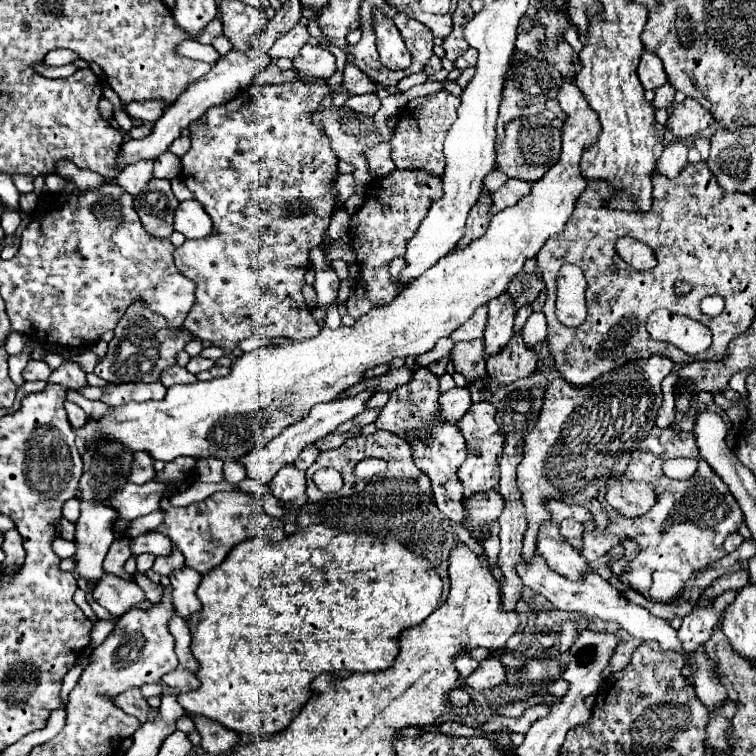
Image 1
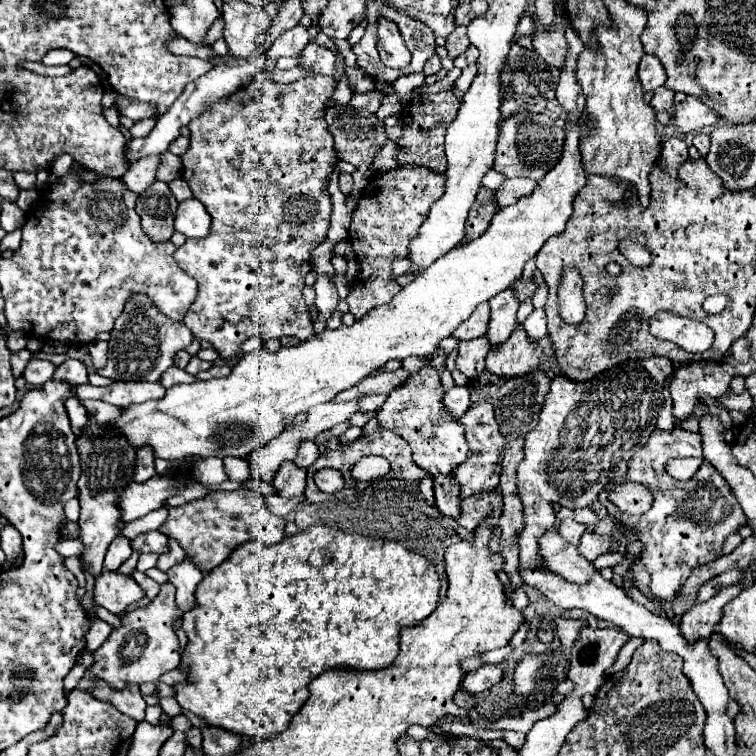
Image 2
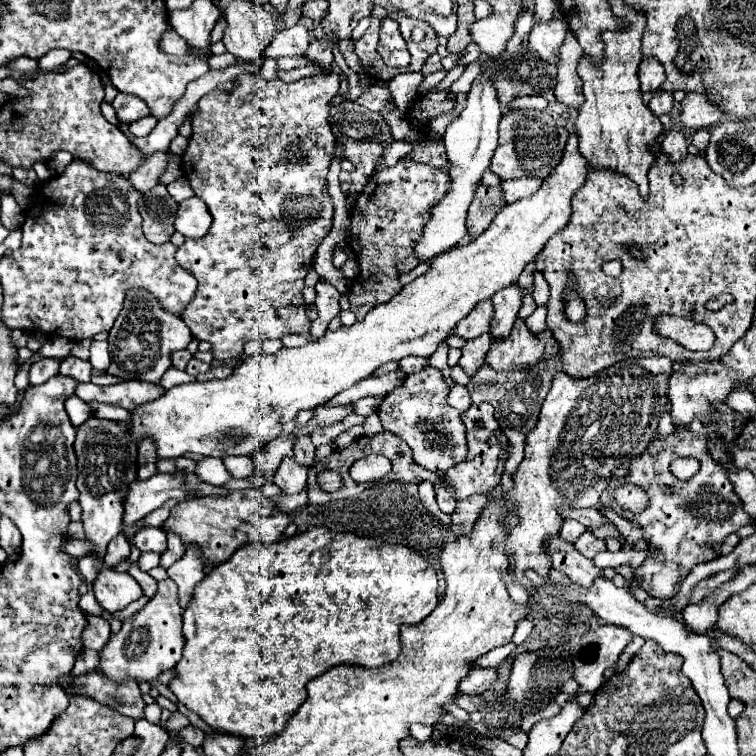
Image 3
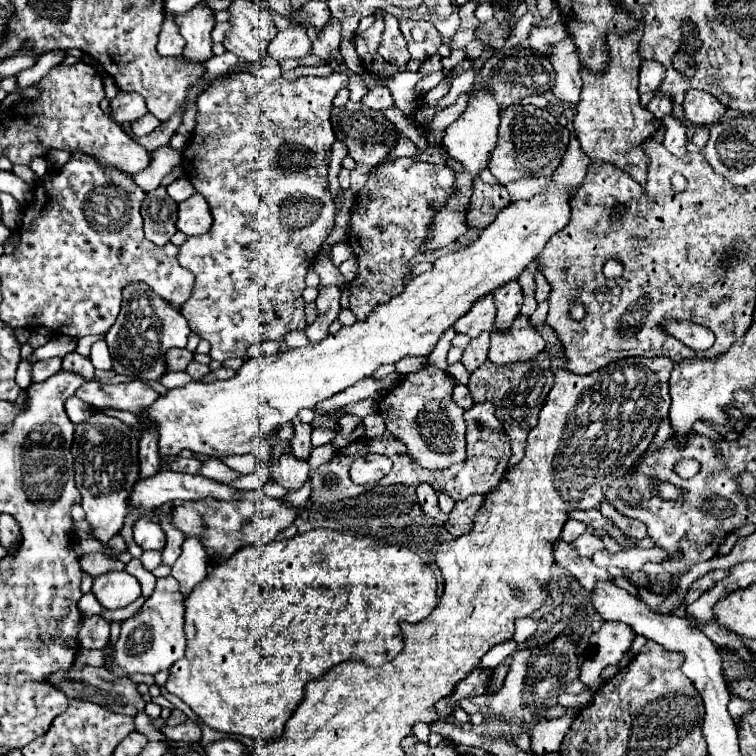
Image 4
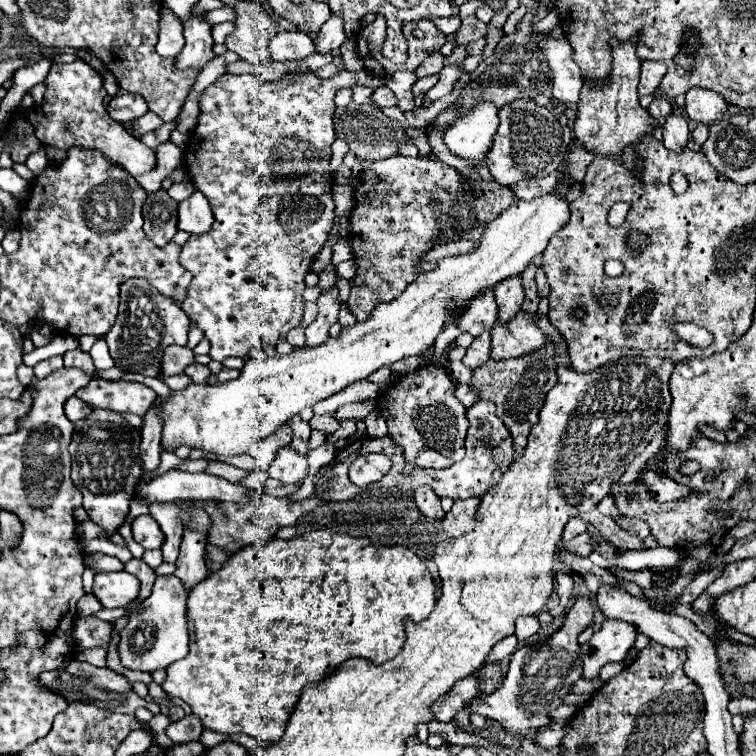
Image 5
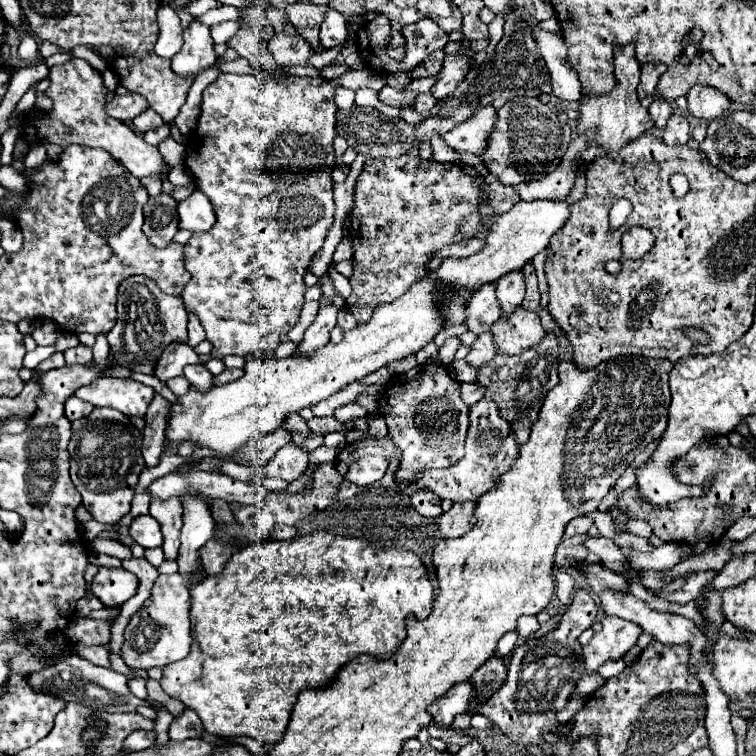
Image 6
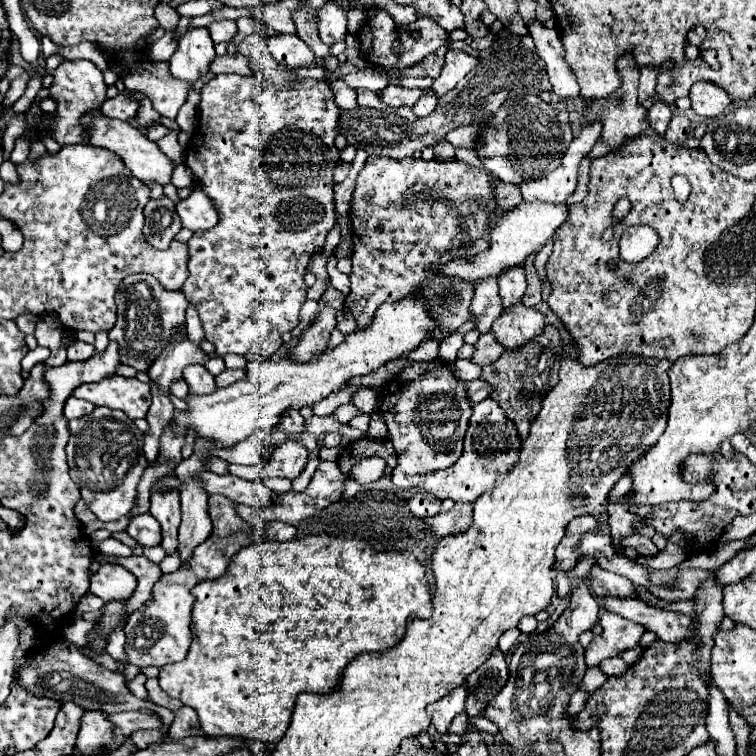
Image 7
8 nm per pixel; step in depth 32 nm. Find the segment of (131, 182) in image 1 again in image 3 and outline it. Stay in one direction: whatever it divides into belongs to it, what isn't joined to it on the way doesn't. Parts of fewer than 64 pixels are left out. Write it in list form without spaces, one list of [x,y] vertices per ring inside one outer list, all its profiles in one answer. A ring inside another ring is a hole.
[[[156,152],[152,156],[146,156],[142,160],[142,164],[134,172],[130,172],[128,182],[134,184],[138,192],[144,192],[152,184],[156,184],[160,174],[164,172],[164,166],[166,166],[166,160],[168,160],[166,156],[170,156],[170,152]]]

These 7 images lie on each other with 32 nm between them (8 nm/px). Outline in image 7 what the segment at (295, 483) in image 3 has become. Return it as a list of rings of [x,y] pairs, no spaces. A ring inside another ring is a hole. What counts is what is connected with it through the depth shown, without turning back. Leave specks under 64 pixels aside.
[[[288,440],[274,450],[270,462],[262,466],[262,472],[264,476],[280,476],[294,480],[304,470],[308,456],[310,452],[306,450],[306,446],[296,440]]]

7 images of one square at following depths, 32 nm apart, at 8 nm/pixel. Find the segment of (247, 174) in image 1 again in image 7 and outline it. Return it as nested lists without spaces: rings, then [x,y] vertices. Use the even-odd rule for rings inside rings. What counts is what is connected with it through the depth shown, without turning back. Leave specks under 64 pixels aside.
[[[369,68],[346,74],[342,79],[349,79],[349,85],[357,85],[357,89],[365,88],[376,93],[388,85],[388,77],[385,74],[380,74]],[[218,74],[214,80],[210,80],[202,90],[202,104],[200,104],[200,118],[198,128],[190,136],[190,142],[186,146],[186,166],[194,172],[198,178],[198,186],[208,194],[212,200],[216,212],[218,212],[218,224],[206,232],[196,232],[188,240],[188,280],[182,288],[186,300],[198,310],[198,316],[202,320],[206,340],[214,344],[216,356],[226,354],[240,354],[246,358],[270,358],[274,352],[282,346],[282,336],[290,332],[298,324],[298,312],[306,300],[306,284],[304,274],[306,266],[310,262],[310,256],[318,254],[324,246],[328,230],[334,226],[334,180],[332,170],[338,164],[338,150],[334,146],[336,138],[336,124],[338,124],[340,108],[334,102],[334,92],[328,80],[314,80],[304,78],[290,86],[274,86],[270,82],[262,82],[256,76],[238,76],[238,74]]]

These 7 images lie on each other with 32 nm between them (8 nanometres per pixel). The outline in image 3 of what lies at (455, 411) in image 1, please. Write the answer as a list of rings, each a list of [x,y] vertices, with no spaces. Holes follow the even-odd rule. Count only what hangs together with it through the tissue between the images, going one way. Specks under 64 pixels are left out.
[[[458,384],[450,388],[446,402],[448,402],[448,406],[456,408],[460,414],[466,412],[466,410],[470,408],[470,404],[472,404],[472,400],[470,400],[470,396],[468,396],[468,388],[466,388],[466,386],[458,386]]]

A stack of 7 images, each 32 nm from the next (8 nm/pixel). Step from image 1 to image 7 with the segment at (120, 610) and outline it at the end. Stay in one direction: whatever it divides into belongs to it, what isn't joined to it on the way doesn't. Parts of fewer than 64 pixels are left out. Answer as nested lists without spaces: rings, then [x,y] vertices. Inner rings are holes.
[[[102,564],[90,578],[90,592],[104,602],[128,600],[136,588],[136,576],[122,566]]]

